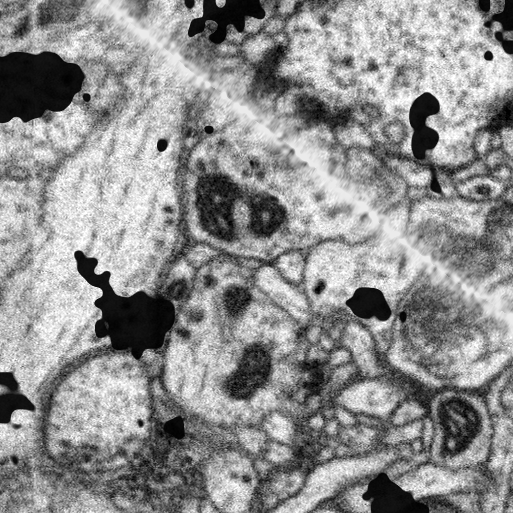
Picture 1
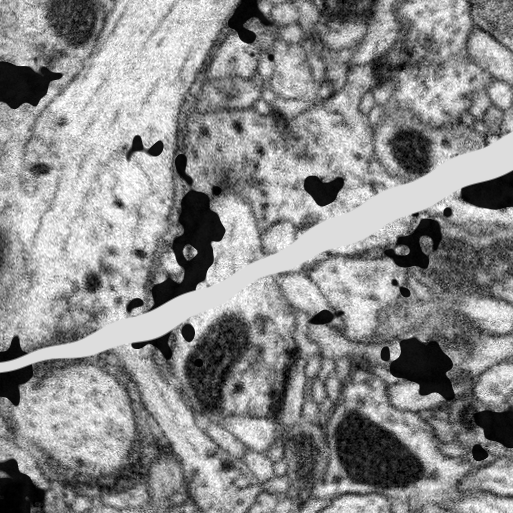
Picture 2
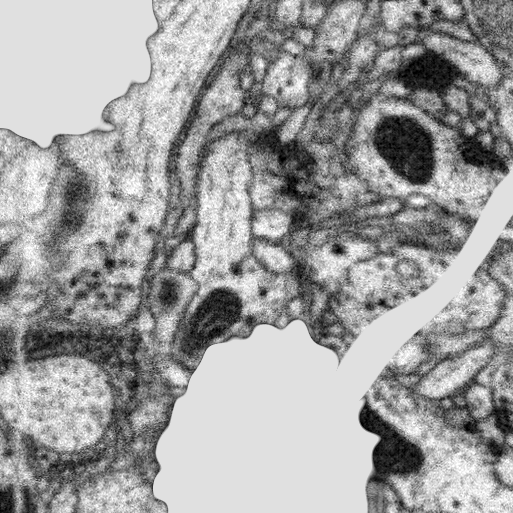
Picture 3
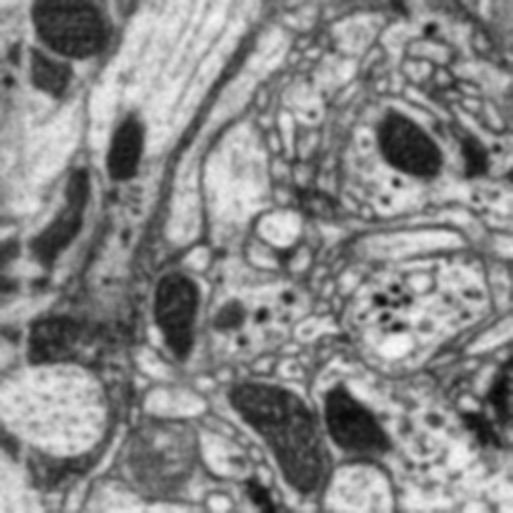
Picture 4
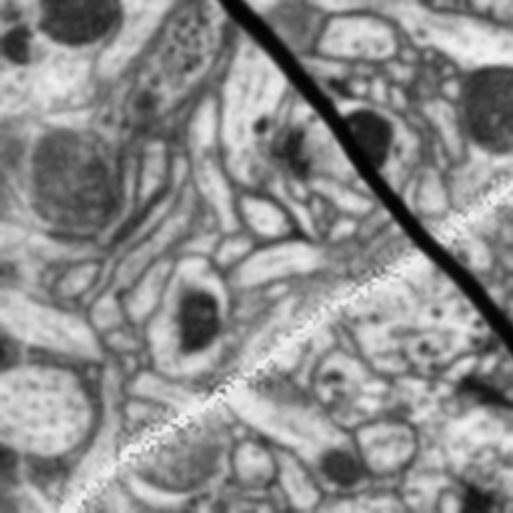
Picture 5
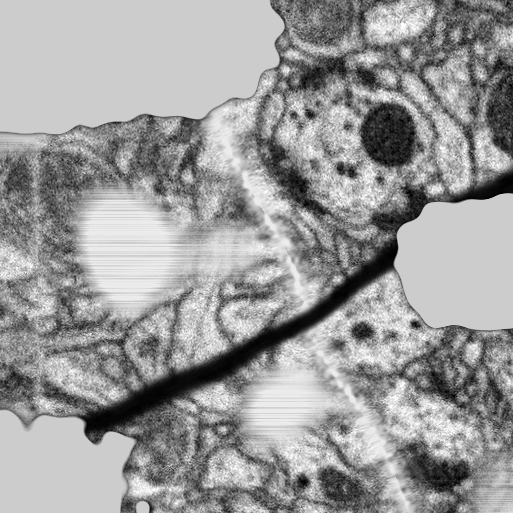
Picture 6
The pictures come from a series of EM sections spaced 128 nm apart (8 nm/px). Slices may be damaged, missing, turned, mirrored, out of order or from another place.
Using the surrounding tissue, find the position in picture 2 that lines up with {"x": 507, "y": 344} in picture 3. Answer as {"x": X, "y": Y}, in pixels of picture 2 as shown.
{"x": 510, "y": 359}

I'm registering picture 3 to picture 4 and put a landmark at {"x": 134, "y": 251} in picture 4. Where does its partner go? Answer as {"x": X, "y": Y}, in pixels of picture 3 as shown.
{"x": 132, "y": 249}

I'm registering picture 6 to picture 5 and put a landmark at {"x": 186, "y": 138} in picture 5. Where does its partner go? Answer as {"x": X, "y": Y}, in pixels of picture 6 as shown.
{"x": 194, "y": 176}

